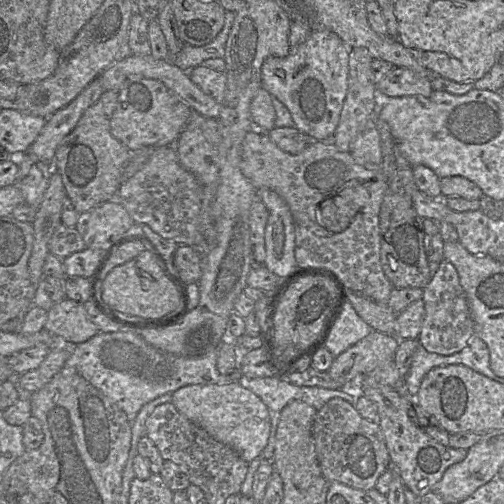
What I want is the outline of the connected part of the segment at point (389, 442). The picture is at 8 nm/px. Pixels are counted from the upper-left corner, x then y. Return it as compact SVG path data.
M367 374L359 376L357 383L353 383L350 386L355 387L360 394L364 395L376 405L378 410L378 424L385 438L390 461L398 469L404 485L417 497L422 497L429 493L432 487L441 480L444 472L449 466L465 459L467 455L466 449L443 446L417 425L411 417L410 399L401 395L395 388L379 383Z

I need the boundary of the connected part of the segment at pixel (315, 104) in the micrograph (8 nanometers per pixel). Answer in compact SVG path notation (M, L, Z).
M312 31L307 40L286 57L270 56L261 66L262 88L275 96L289 110L294 127L312 140L330 141L340 119L341 109L348 89L348 60L350 48L334 32Z

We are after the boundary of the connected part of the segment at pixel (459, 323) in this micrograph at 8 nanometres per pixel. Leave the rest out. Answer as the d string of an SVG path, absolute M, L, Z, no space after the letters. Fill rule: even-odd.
M442 260L437 272L423 289L425 315L418 342L431 353L449 356L464 349L474 334L474 323L465 292L452 263Z

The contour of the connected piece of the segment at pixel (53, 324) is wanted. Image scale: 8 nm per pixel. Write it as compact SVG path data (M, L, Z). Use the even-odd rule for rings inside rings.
M67 298L52 305L48 311L44 328L60 338L67 346L84 343L100 332L98 327L90 320L84 305Z

